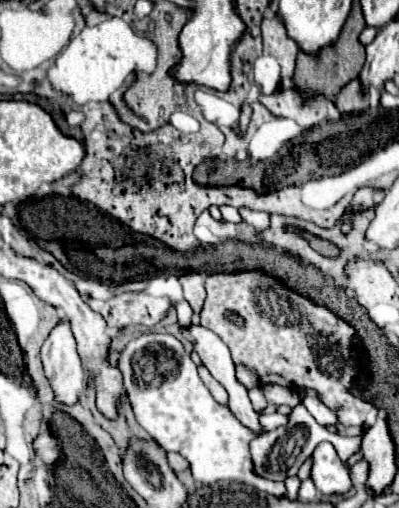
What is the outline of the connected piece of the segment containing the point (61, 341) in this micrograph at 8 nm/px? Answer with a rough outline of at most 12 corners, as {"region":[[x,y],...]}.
{"region":[[68,321],[42,345],[56,399],[74,405],[86,377]]}

